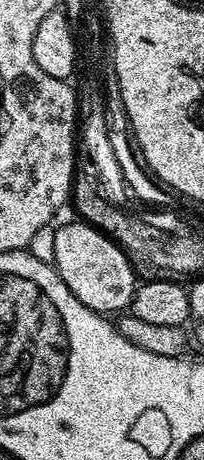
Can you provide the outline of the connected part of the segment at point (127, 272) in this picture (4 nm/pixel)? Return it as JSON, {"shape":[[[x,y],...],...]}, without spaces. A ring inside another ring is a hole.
{"shape":[[[89,224],[59,225],[54,234],[54,267],[66,286],[90,310],[101,314],[120,314],[132,303],[138,277],[120,245]]]}

